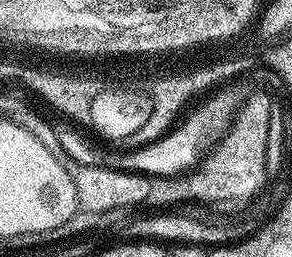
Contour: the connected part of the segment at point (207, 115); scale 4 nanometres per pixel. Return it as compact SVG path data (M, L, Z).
M217 96L214 100L207 101L202 108L195 109L191 114L189 112L172 130L147 143L149 145L146 148L119 157L115 161L116 167L134 174L146 172L149 178L179 177L188 173L197 167L202 157L228 132L238 107L239 100L236 100L235 97Z

